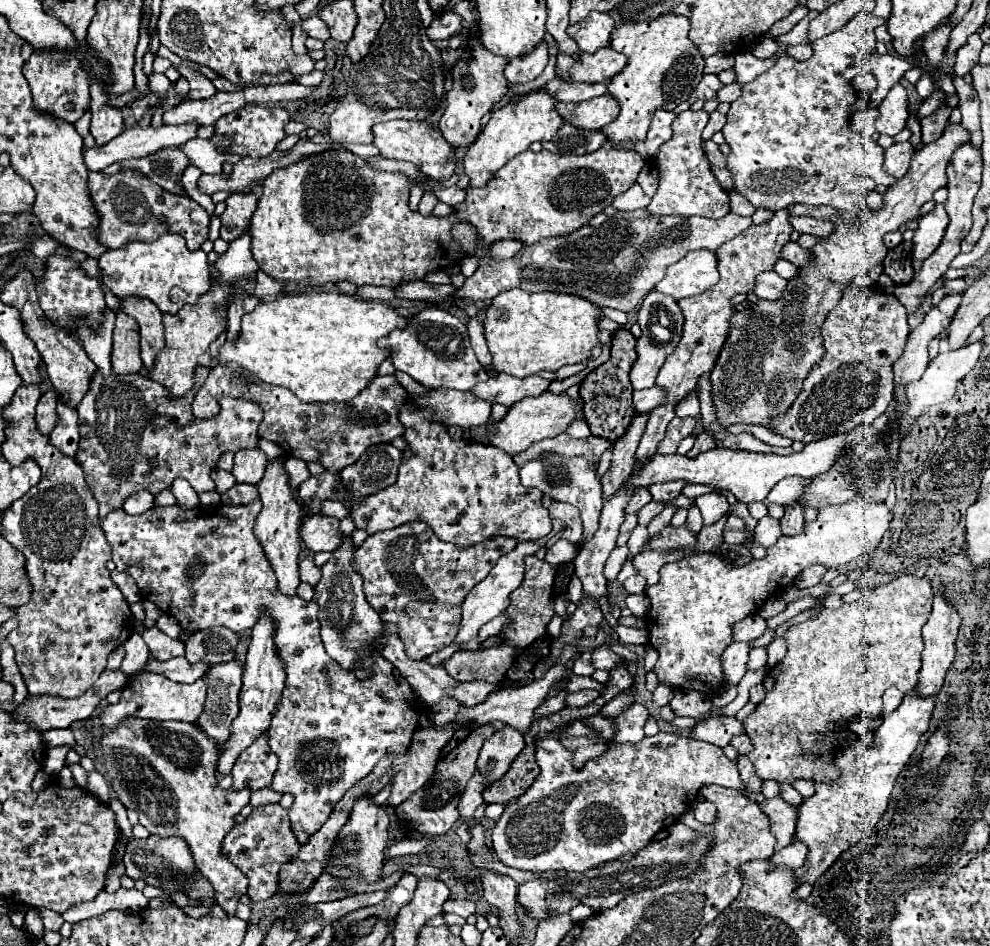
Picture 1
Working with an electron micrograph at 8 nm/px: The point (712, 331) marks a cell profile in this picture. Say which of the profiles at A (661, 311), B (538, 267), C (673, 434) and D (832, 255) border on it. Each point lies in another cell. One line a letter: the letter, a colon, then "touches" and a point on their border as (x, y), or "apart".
A: touches (676, 344)
B: touches (734, 237)
C: touches (664, 433)
D: touches (724, 343)

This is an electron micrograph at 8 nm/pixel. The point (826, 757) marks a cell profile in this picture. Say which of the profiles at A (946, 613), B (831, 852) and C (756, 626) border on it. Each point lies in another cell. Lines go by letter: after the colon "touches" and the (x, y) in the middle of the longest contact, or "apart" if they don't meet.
A: touches (923, 641)
B: touches (837, 768)
C: apart

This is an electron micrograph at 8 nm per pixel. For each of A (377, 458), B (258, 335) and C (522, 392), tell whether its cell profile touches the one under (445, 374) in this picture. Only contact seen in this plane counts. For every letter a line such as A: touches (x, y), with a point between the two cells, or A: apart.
A: apart
B: touches (387, 335)
C: touches (480, 382)

